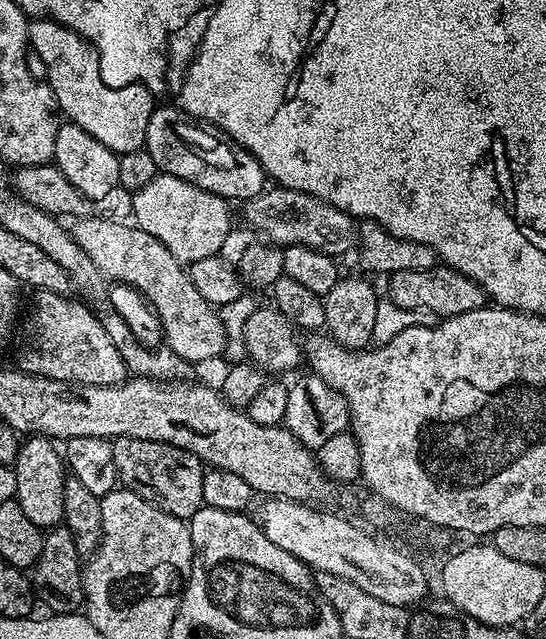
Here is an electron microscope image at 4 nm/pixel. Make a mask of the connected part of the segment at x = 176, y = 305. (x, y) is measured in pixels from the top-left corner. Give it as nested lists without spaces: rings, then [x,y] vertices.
[[[89,216],[79,219],[75,223],[74,233],[78,244],[82,244],[86,256],[90,256],[90,260],[94,260],[98,272],[102,272],[105,279],[111,280],[113,283],[115,283],[114,281],[125,282],[128,286],[137,286],[144,293],[145,300],[156,309],[156,314],[160,317],[160,326],[164,329],[163,341],[174,352],[178,352],[178,356],[182,356],[182,360],[199,364],[199,362],[208,362],[211,358],[218,357],[224,350],[224,326],[220,323],[219,316],[216,315],[219,313],[209,302],[202,300],[198,288],[194,288],[194,284],[190,284],[187,269],[177,258],[170,256],[166,244],[154,240],[154,236],[150,236],[135,224],[127,226],[124,222],[111,222],[108,218],[96,217]]]

